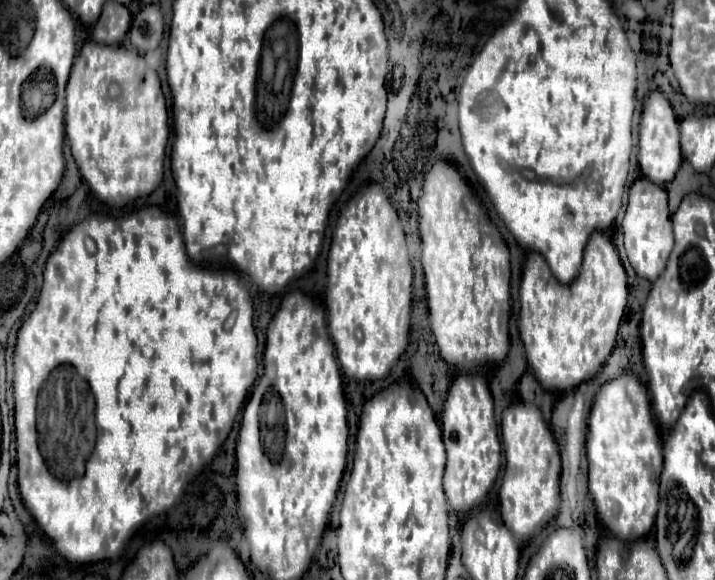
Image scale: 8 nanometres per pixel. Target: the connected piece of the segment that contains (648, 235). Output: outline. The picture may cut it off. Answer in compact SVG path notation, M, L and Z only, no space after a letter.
M644 177L636 179L628 191L628 207L622 221L624 229L624 247L626 255L634 267L634 271L654 281L662 269L666 267L670 249L674 245L672 229L670 229L670 211L668 211L668 195L662 185L654 185L652 181L646 181Z

